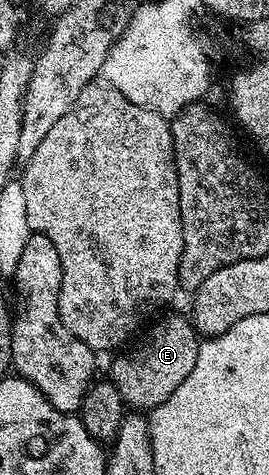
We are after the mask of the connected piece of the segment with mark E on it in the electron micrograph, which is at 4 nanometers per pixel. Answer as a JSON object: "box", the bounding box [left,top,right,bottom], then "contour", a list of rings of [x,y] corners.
{"box":[110,313,201,411],"contour":[[[170,313],[162,316],[148,331],[148,338],[137,349],[124,353],[112,361],[112,373],[110,380],[118,387],[125,406],[132,411],[151,411],[158,408],[178,387],[182,387],[182,379],[194,371],[194,363],[198,363],[198,351],[200,350],[201,338],[191,320],[184,314]]]}

